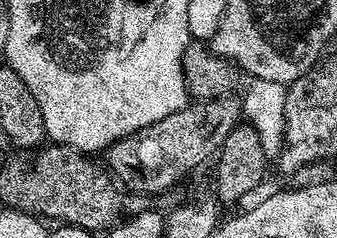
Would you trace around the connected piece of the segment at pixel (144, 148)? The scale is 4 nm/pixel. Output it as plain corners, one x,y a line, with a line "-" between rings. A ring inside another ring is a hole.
236,98
193,101
137,134
115,141
104,152
103,163
122,188
141,190
145,195
161,195
209,158
210,162
220,152
223,141
227,141
227,133
239,126
242,119
242,104

